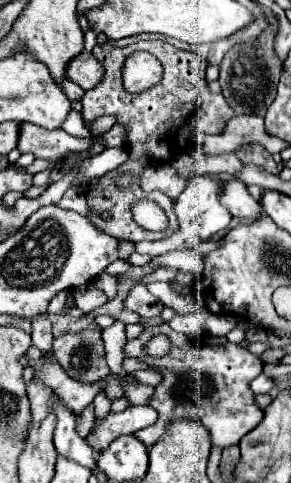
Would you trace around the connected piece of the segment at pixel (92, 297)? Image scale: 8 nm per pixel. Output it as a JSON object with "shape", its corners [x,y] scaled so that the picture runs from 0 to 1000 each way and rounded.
{"shape":[[[261,596],[254,600],[254,625],[289,650],[302,650],[323,638],[364,629],[364,609],[337,596]]]}

